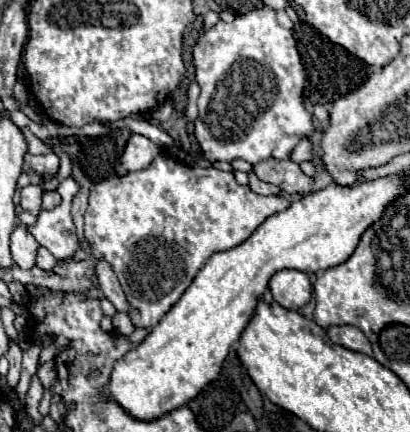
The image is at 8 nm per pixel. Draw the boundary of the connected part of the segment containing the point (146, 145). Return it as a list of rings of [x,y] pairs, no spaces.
[[[131,133],[131,137],[127,139],[127,145],[123,149],[123,155],[121,155],[121,167],[127,171],[145,169],[159,153],[161,153],[161,149],[153,141],[149,141],[147,137],[143,137],[139,133]]]

